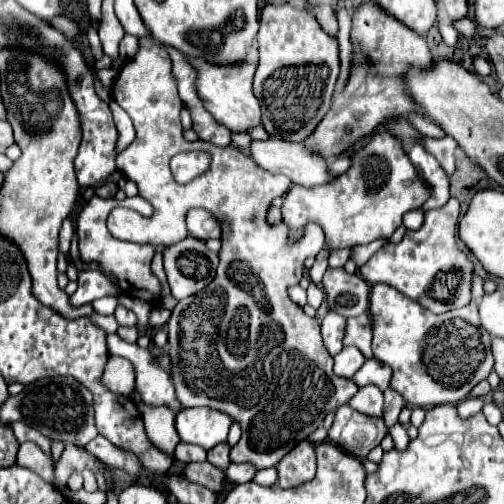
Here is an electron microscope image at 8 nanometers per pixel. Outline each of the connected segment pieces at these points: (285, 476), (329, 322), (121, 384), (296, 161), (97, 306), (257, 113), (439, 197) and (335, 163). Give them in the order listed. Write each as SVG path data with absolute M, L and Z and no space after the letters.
M301 441L295 445L277 465L279 473L277 485L283 489L303 485L315 477L315 449L309 441Z
M329 311L321 323L321 337L331 357L343 349L343 333L345 333L345 317L337 317L337 313Z
M109 359L103 381L113 393L129 395L135 389L135 369L127 359Z
M277 137L265 141L251 141L251 159L273 175L287 175L295 185L315 187L331 181L327 173L327 161L313 157L303 143L289 143Z
M103 297L91 303L91 305L93 305L93 309L95 309L97 313L102 315L114 314L118 304L119 304L118 298L116 297Z
M187 57L187 61L197 69L197 83L195 83L197 95L215 121L225 125L229 131L241 131L241 133L261 123L261 107L251 89L255 63L239 61L235 65L215 65L201 57Z
M415 143L409 151L409 159L415 165L415 169L419 171L419 175L431 183L433 187L433 195L429 197L429 201L423 205L425 211L429 209L437 209L439 205L445 205L449 201L449 177L445 175L443 167L437 163L437 159L423 147L423 143Z
M341 155L341 157L337 157L337 159L333 159L331 163L329 163L329 173L334 176L338 176L339 173L343 173L343 171L347 171L347 167L351 165L351 159L349 159L349 155Z

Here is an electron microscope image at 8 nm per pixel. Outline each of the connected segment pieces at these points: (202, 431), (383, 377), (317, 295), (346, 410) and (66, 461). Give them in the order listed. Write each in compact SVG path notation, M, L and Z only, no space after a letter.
M211 407L183 409L183 413L177 413L175 419L175 427L181 435L181 441L195 443L207 451L227 441L231 423L233 419L227 413L215 411Z
M367 359L365 365L353 375L353 381L359 387L377 385L381 391L385 391L389 387L389 381L391 381L391 369L377 359Z
M313 283L307 287L307 301L313 309L319 309L319 305L323 303L323 291Z
M341 405L329 429L329 439L345 453L365 459L373 447L381 445L383 437L387 435L385 429L387 427L381 417L369 417L351 409L349 405Z
M67 445L63 457L55 463L55 479L57 479L57 483L65 485L67 483L67 477L69 477L69 473L73 469L77 469L77 471L91 469L91 471L105 473L105 467L91 453L85 453L85 449L81 449L81 447Z

